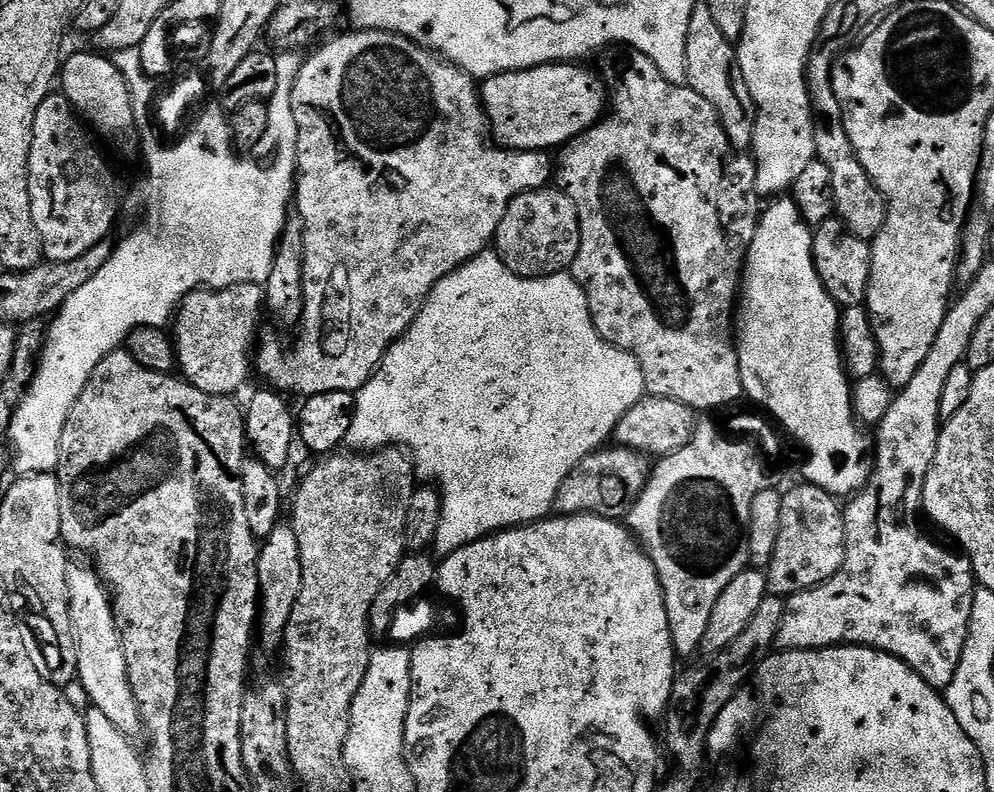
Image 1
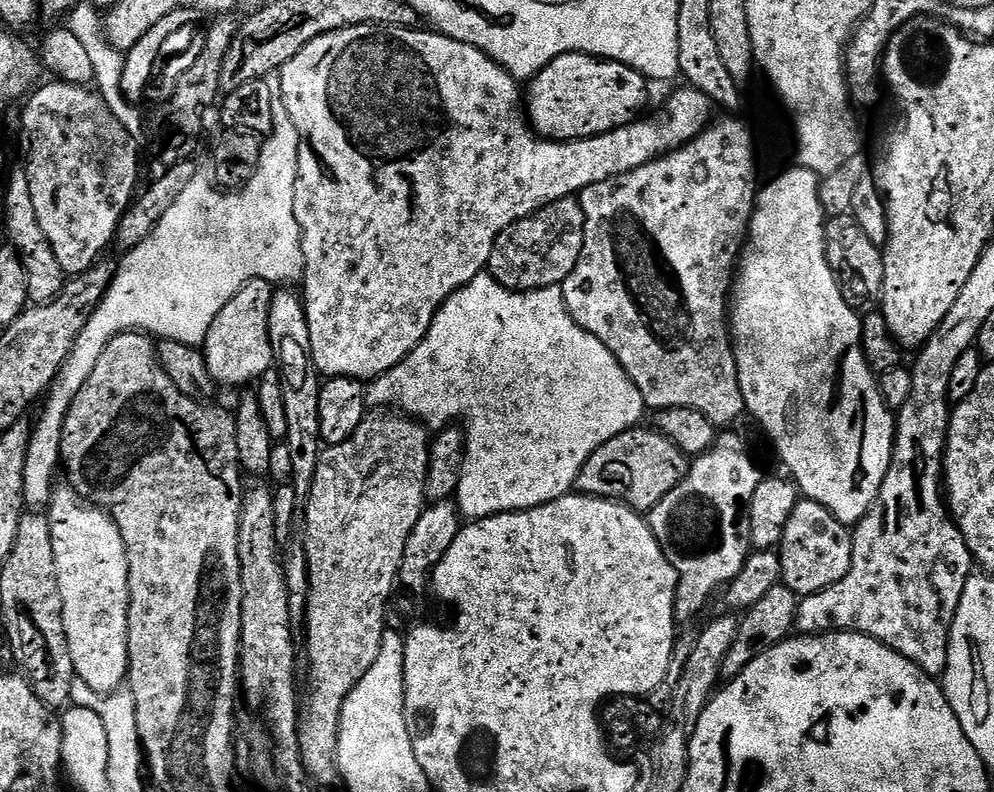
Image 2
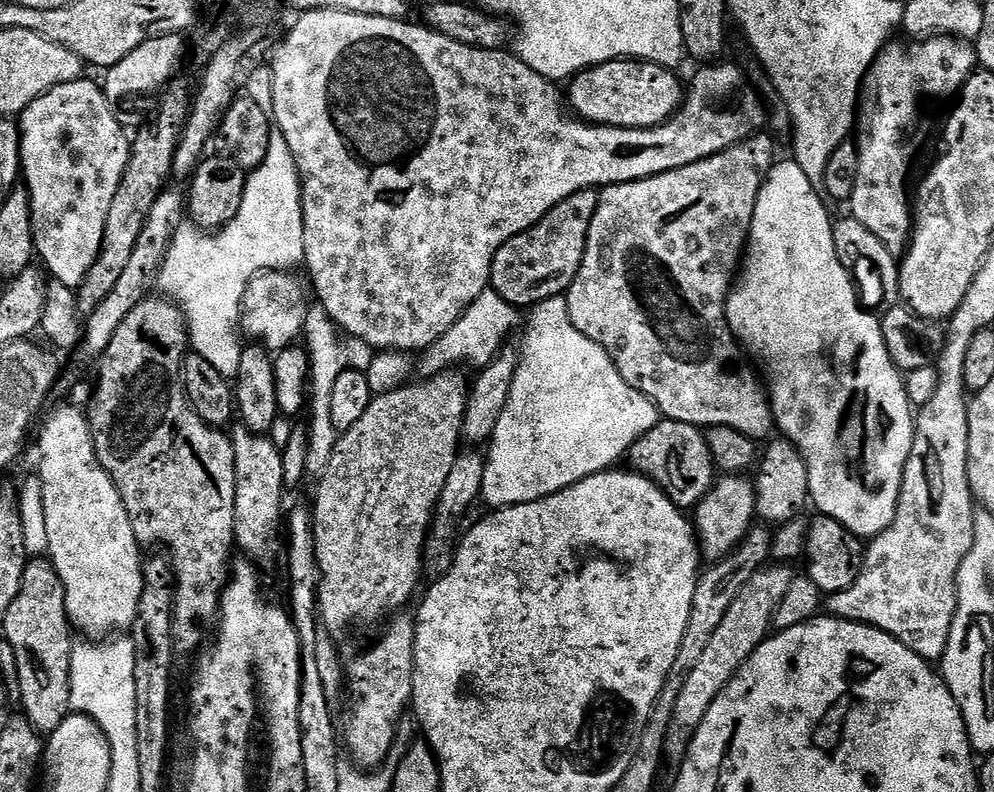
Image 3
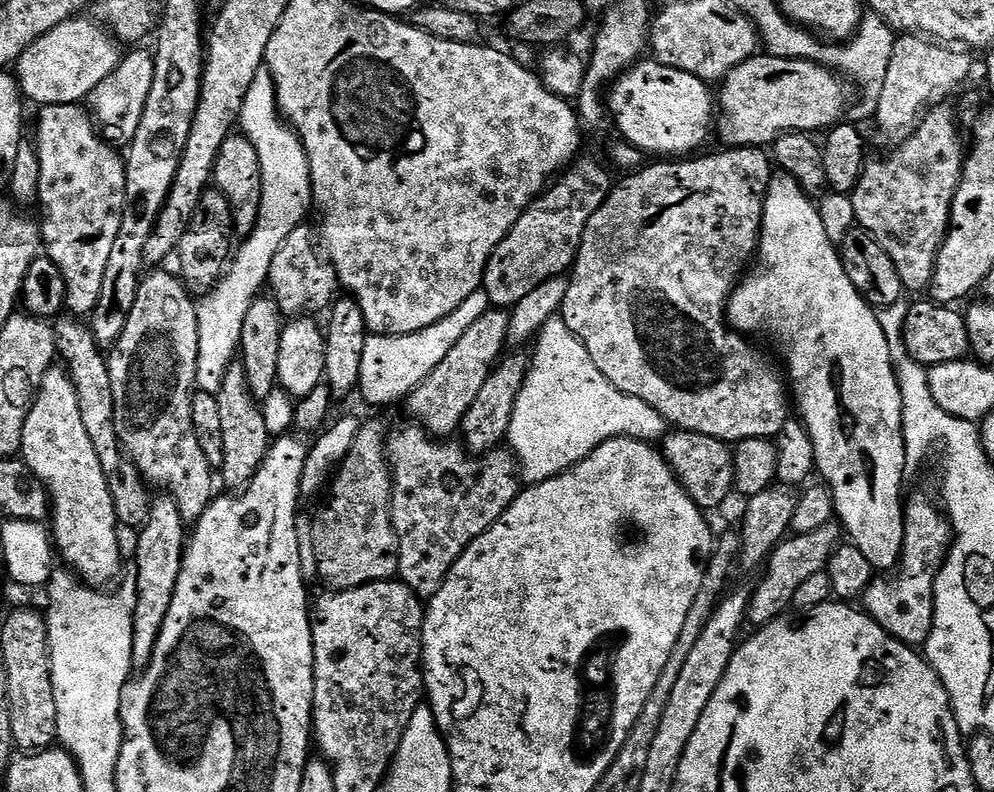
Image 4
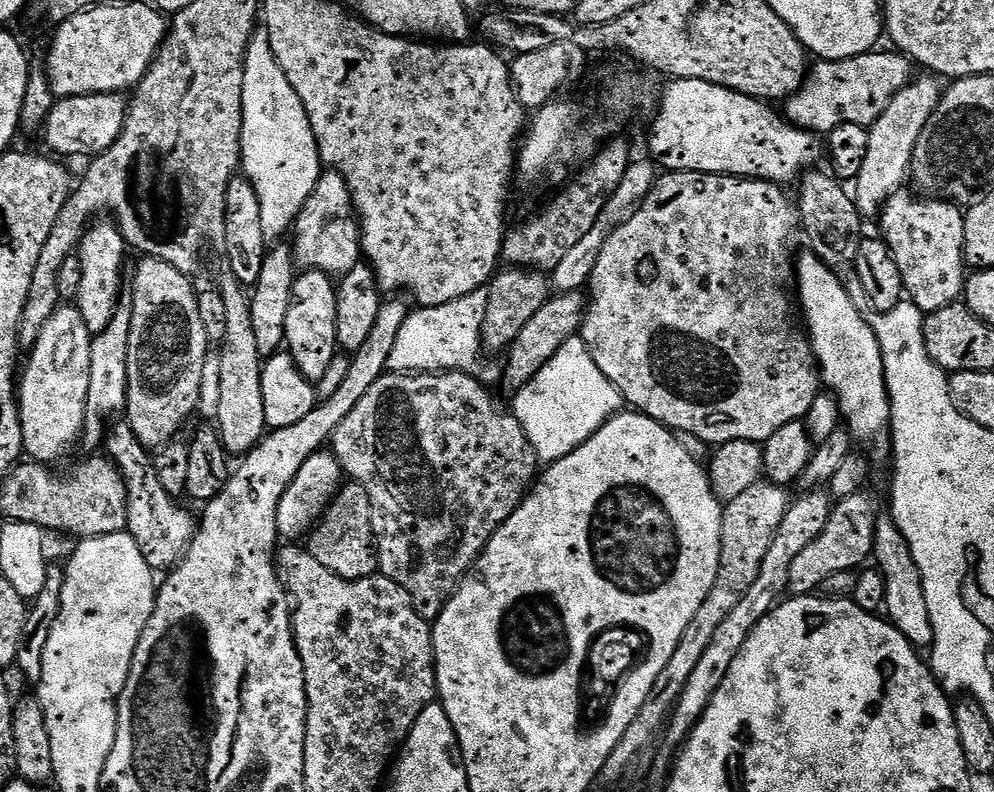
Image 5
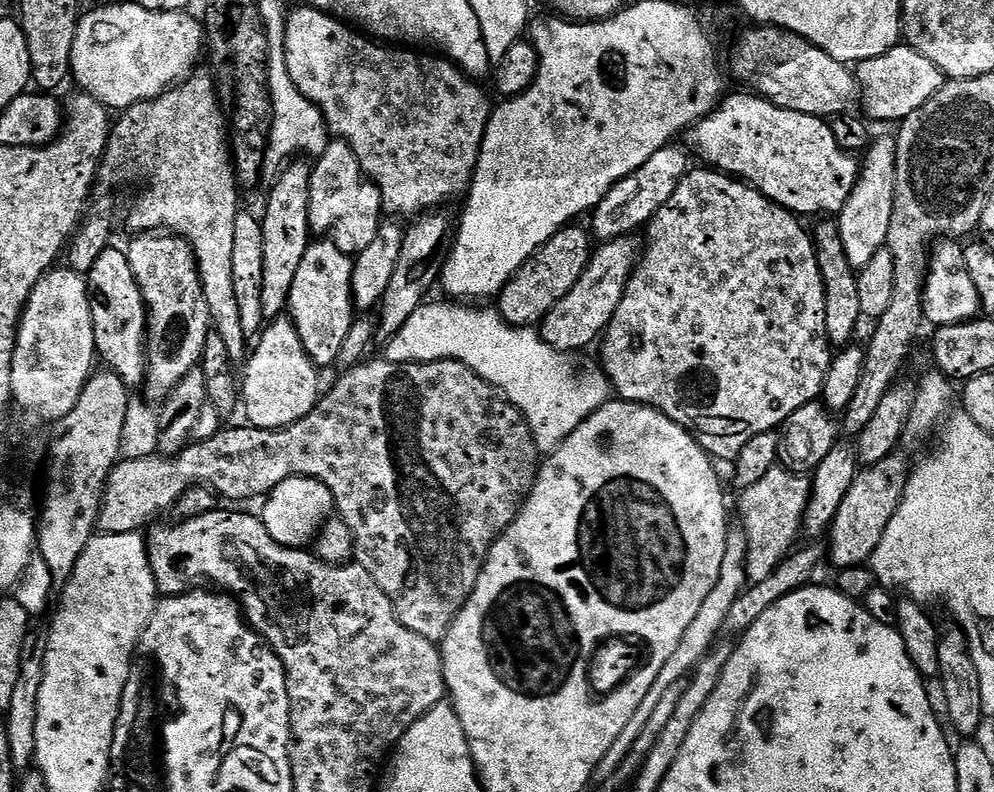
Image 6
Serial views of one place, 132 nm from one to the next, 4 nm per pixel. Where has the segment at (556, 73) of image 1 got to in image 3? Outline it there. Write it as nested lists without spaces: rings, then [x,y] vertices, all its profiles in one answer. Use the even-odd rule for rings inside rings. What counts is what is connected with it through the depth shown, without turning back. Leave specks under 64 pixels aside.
[[[611,60],[577,72],[567,85],[566,104],[579,119],[590,124],[604,124],[607,128],[653,128],[666,123],[682,103],[682,80],[680,84],[676,75],[673,69],[651,64],[649,60]]]

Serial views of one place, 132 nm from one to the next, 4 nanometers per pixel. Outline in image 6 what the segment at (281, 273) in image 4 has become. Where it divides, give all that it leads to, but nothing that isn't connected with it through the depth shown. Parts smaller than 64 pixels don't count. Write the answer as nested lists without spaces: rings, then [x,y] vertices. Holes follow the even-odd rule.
[[[333,139],[328,143],[323,154],[315,157],[311,170],[312,178],[308,197],[310,198],[310,226],[313,233],[320,238],[329,236],[338,246],[338,250],[342,250],[342,254],[354,258],[359,252],[366,250],[366,246],[370,246],[370,242],[374,242],[374,238],[378,238],[378,230],[384,212],[384,203],[380,192],[376,189],[375,184],[365,179],[364,171],[354,150],[345,140]]]

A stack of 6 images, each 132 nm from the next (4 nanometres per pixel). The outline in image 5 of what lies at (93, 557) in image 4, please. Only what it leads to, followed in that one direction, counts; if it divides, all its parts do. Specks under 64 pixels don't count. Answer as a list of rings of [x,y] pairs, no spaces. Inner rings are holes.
[[[61,306],[42,326],[42,332],[36,339],[36,345],[27,353],[28,365],[23,365],[18,380],[18,407],[22,422],[24,451],[33,461],[52,462],[56,460],[72,443],[81,439],[84,430],[84,407],[90,390],[90,346],[93,333],[88,331],[82,314],[75,306]]]

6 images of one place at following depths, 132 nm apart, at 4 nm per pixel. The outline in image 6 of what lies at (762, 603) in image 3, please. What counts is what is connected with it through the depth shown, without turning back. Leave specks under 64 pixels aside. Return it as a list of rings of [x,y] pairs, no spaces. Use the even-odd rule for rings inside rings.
[[[900,454],[887,456],[882,458],[882,462],[869,464],[857,471],[826,536],[826,556],[830,564],[832,560],[833,569],[859,568],[871,561],[874,550],[878,550],[878,542],[882,542],[882,534],[886,534],[886,526],[890,526],[890,518],[894,518],[902,502],[909,471],[910,464]]]

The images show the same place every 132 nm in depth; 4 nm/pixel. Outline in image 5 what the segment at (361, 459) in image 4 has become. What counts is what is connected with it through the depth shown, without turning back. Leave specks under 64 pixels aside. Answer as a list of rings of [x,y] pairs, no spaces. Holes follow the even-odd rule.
[[[348,482],[341,487],[307,537],[306,547],[318,562],[322,562],[322,566],[326,566],[326,570],[347,580],[361,580],[377,571],[370,498],[362,485]]]

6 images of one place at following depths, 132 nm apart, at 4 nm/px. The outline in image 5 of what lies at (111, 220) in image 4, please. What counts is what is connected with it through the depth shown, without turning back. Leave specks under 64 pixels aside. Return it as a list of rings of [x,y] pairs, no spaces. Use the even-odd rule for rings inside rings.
[[[115,223],[112,224],[96,224],[91,225],[90,230],[85,231],[84,236],[78,245],[78,259],[82,266],[82,286],[76,295],[74,306],[82,314],[82,322],[86,322],[88,331],[95,334],[106,328],[106,322],[110,322],[110,318],[114,314],[114,306],[120,299],[122,285],[120,285],[120,271],[124,268],[124,252],[126,253],[126,245],[124,236]]]

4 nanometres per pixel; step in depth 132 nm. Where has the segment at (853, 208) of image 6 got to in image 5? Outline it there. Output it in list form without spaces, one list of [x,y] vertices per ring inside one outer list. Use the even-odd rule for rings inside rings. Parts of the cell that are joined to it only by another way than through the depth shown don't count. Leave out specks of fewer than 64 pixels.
[[[932,74],[920,75],[892,96],[886,110],[882,110],[882,114],[868,129],[869,146],[866,148],[866,158],[863,159],[862,170],[858,171],[854,181],[856,208],[863,217],[877,217],[885,201],[905,185],[903,182],[906,182],[912,167],[914,142],[918,142],[922,126],[926,126],[930,114],[940,101],[941,81]]]

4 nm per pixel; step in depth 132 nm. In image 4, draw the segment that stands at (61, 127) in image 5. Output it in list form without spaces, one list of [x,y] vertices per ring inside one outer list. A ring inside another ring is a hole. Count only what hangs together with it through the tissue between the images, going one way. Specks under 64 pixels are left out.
[[[132,50],[132,52],[123,57],[113,72],[107,78],[102,78],[102,82],[98,82],[98,86],[94,86],[94,90],[88,95],[86,101],[87,107],[90,109],[90,115],[98,125],[99,131],[105,140],[117,150],[127,149],[131,144],[134,134],[138,134],[138,122],[142,122],[142,110],[146,110],[146,98],[150,98],[150,86],[154,86],[154,56],[151,51],[136,52],[140,50]]]

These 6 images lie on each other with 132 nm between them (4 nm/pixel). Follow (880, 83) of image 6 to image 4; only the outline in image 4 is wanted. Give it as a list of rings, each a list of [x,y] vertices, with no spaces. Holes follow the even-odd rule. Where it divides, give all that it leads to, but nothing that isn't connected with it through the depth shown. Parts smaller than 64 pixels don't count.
[[[767,54],[750,57],[742,66],[734,66],[726,74],[718,88],[718,132],[721,145],[728,148],[764,148],[772,146],[784,133],[803,132],[816,134],[819,128],[828,130],[845,116],[844,107],[848,104],[845,81],[832,69],[816,64],[813,60],[791,60]]]

